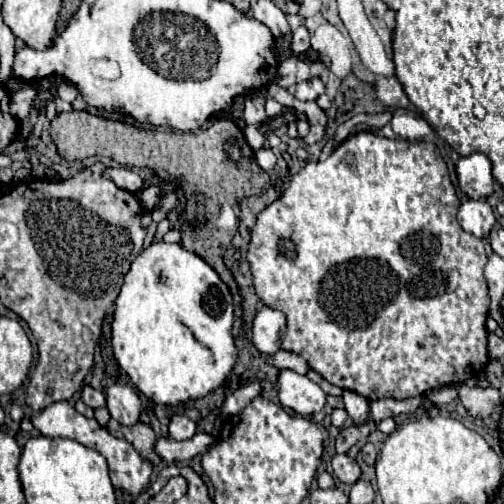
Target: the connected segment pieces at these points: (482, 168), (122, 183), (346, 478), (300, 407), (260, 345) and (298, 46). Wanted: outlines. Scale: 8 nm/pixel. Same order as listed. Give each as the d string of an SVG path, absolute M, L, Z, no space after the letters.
M470 154L462 156L460 162L456 164L456 174L458 174L458 184L460 190L474 200L484 200L488 198L494 190L494 178L492 178L492 164L486 154Z
M110 166L104 170L104 178L112 180L118 188L128 190L128 192L138 192L142 188L142 178L128 168L112 168Z
M336 454L332 458L332 470L342 484L354 484L360 478L360 466L346 454Z
M280 370L278 384L282 406L294 410L296 414L310 416L320 412L326 404L326 392L308 376L296 374L292 370Z
M264 306L254 318L254 346L264 354L276 354L280 350L280 336L286 330L286 316L280 310Z
M300 26L300 28L294 30L294 34L292 34L292 50L294 50L296 54L302 54L302 52L306 52L308 48L310 48L310 34L308 34L306 26Z

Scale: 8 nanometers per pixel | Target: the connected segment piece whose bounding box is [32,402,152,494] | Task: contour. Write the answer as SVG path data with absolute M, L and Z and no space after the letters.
M54 402L50 404L48 408L44 408L40 414L36 414L32 418L32 424L34 428L38 428L44 436L50 436L50 438L70 438L70 440L76 440L80 444L84 444L86 448L92 448L96 452L100 452L108 466L110 466L110 478L112 478L112 484L116 488L122 488L130 494L140 494L148 482L150 482L150 474L152 474L152 466L140 458L140 454L134 450L132 444L128 444L126 440L120 440L116 436L112 436L104 426L100 426L96 422L96 418L84 418L82 414L78 414L74 410L74 406L70 406L68 402Z

